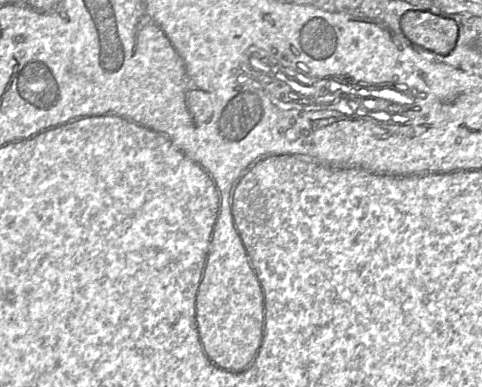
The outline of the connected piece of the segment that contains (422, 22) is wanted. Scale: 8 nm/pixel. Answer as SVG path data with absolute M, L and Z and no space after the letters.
M407 11L400 27L409 42L436 54L450 53L458 40L456 22L430 12Z

